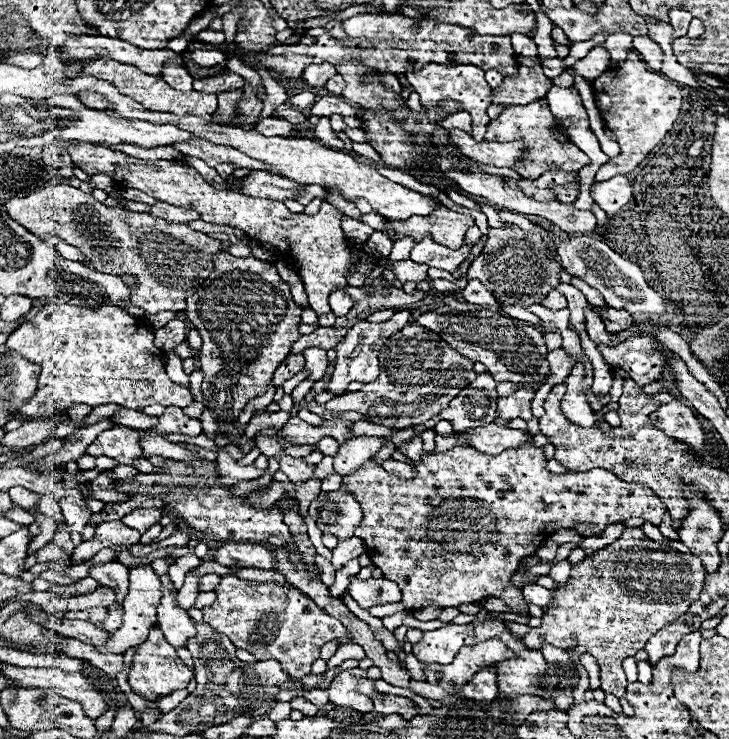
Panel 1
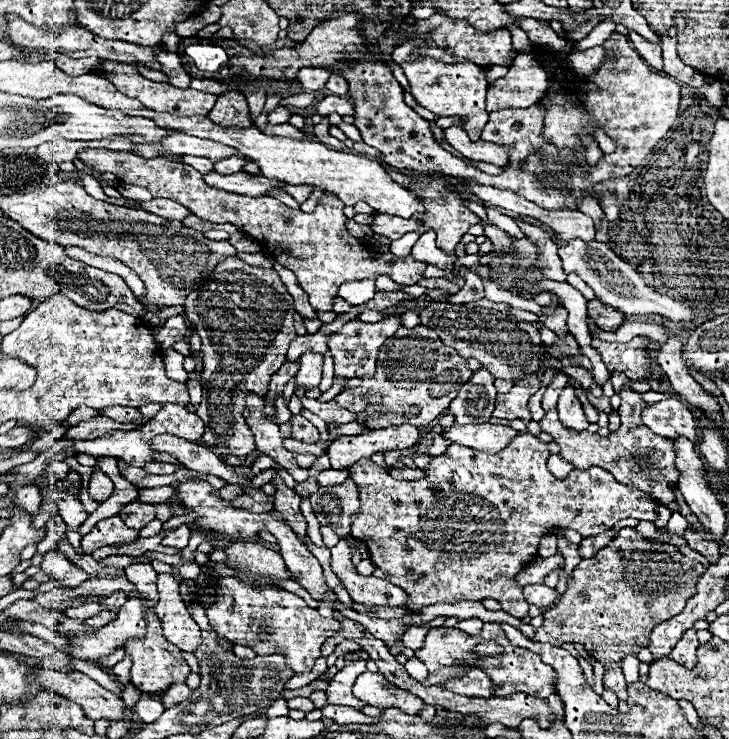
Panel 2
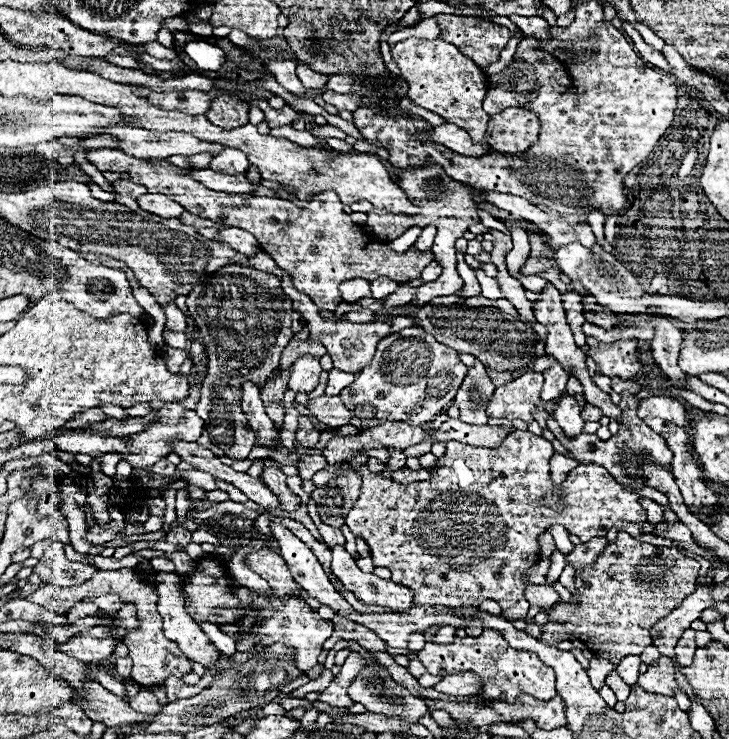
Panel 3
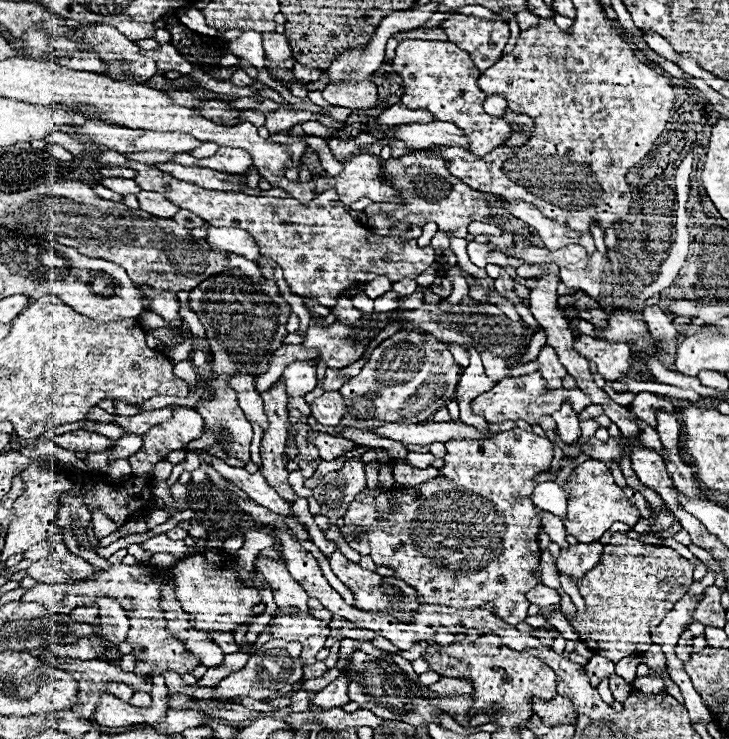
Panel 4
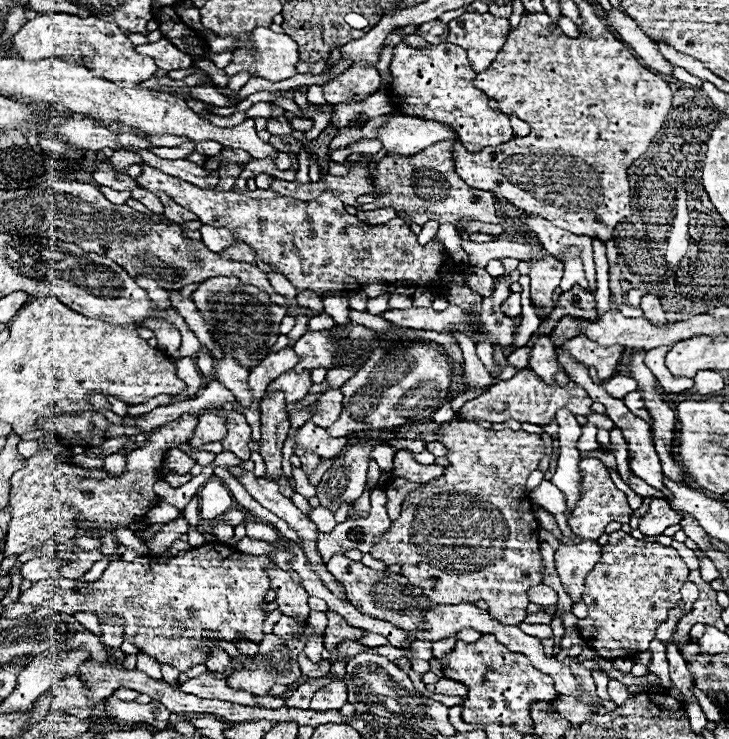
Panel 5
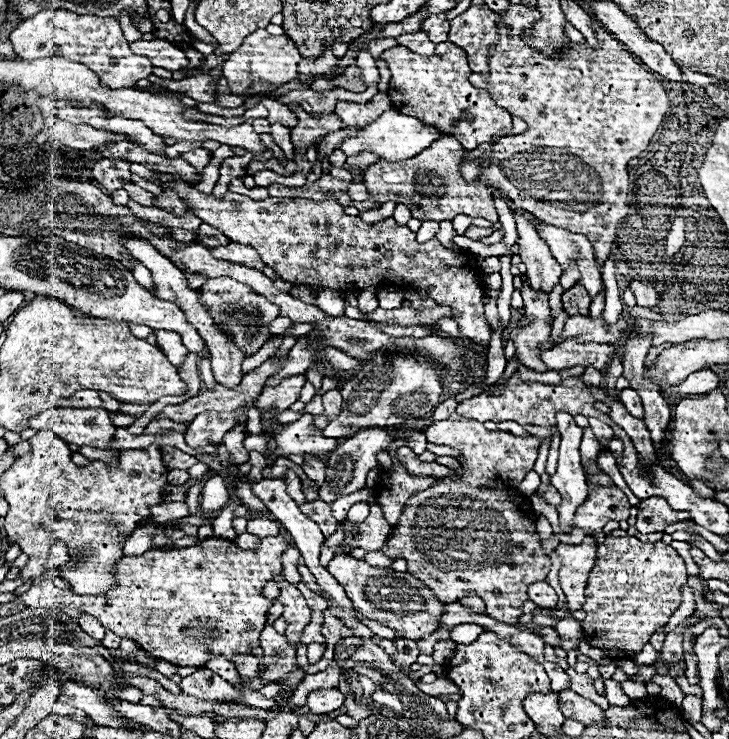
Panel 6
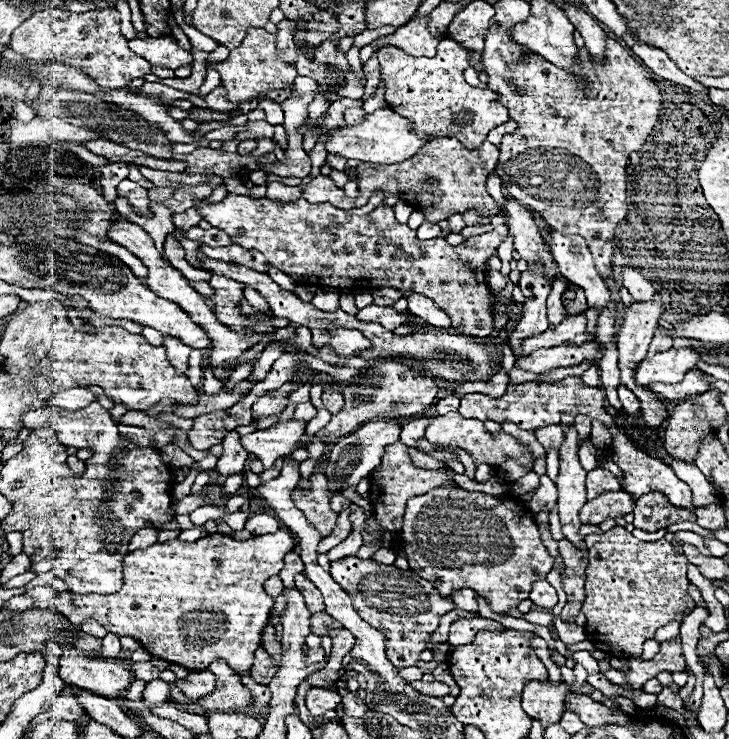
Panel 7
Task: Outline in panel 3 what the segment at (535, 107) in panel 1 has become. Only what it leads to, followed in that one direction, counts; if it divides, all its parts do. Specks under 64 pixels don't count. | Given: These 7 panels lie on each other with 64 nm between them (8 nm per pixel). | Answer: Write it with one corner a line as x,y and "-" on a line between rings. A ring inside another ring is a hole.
510,108
502,116
490,116
486,142
502,154
524,154
540,134
540,120
526,108

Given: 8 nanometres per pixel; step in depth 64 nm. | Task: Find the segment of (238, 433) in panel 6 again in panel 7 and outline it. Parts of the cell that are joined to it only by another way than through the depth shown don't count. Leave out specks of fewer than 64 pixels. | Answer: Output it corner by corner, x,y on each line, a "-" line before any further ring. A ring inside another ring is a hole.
228,432
224,436
224,454
220,456
216,470
222,476
230,476
230,474
238,474
244,470
244,464
248,460
248,452
240,446
240,434
238,432

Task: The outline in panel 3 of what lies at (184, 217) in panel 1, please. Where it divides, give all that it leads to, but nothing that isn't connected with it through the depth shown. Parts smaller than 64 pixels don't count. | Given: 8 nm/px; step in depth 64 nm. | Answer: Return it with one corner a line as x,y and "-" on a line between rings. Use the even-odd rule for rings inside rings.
144,194
138,198
138,204
142,210
156,214
160,218
180,218
186,212
178,202
170,200
164,194

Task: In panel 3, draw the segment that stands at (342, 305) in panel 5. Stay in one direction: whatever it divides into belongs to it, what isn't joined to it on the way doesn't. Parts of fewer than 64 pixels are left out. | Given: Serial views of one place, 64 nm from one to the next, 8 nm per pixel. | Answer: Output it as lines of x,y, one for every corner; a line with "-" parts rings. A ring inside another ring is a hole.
360,308
360,310
352,310
348,314
344,314
348,322
358,322
358,324
364,324
364,322
374,322
374,312
372,310
366,310
366,308

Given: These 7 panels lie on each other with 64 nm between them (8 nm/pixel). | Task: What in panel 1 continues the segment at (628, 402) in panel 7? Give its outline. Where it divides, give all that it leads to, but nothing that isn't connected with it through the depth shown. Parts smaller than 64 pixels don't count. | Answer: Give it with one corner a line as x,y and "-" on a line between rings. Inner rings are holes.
672,400
668,404
662,404
652,416
652,422
656,428
660,428
664,434
690,444
694,450
702,452
706,448
704,442
704,430
692,412
692,408
680,404
680,400

